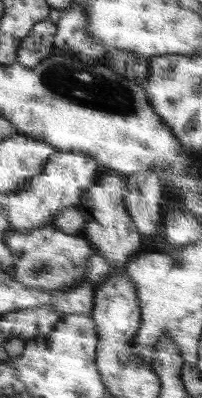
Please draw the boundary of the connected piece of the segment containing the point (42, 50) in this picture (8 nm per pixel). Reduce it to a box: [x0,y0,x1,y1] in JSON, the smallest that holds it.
[16,20,56,68]

